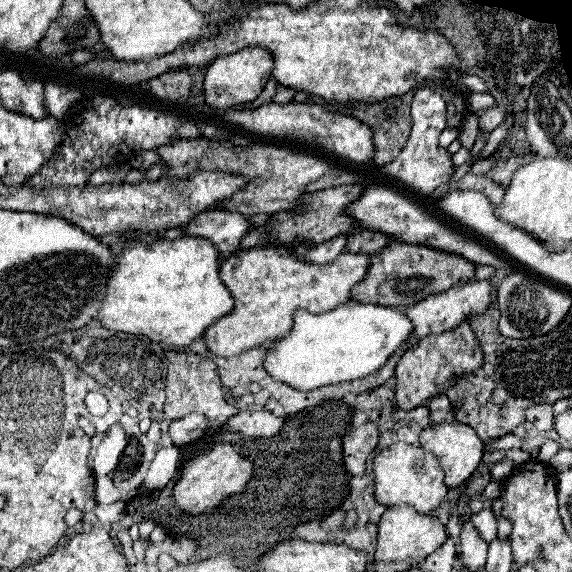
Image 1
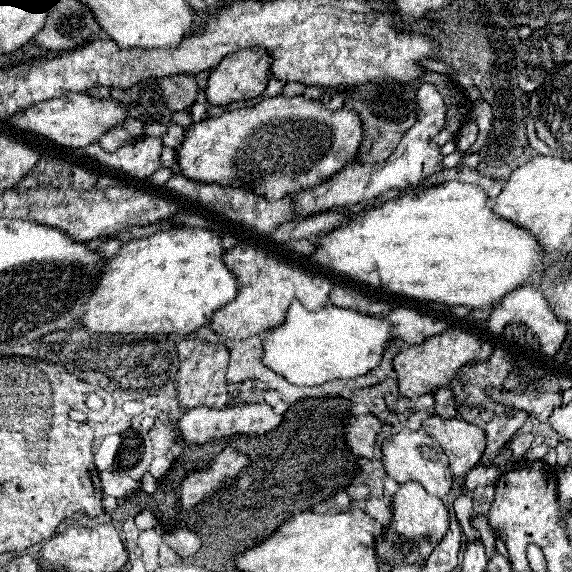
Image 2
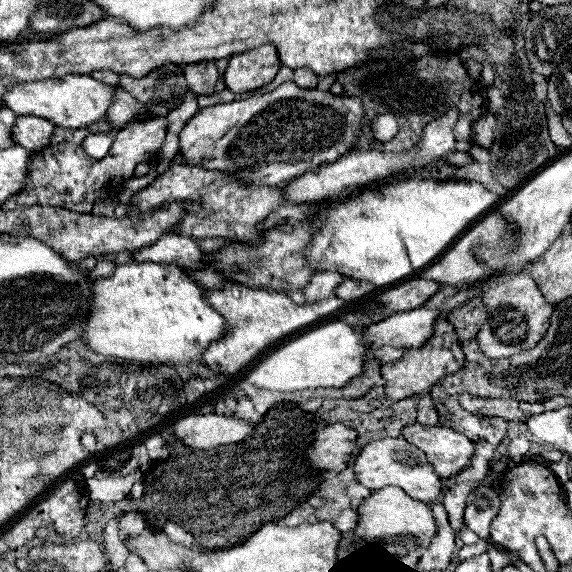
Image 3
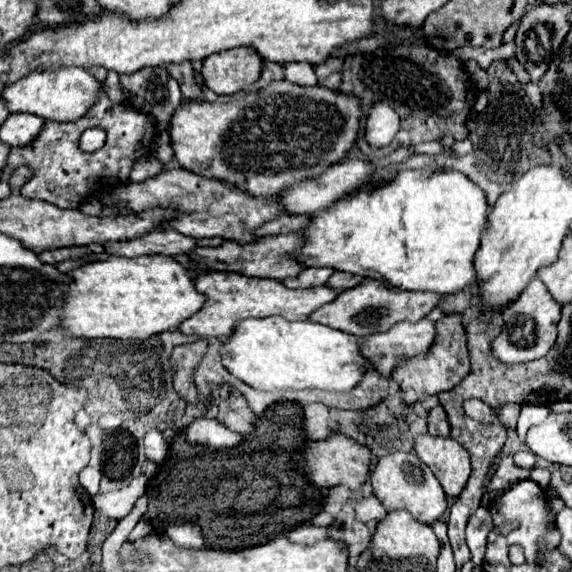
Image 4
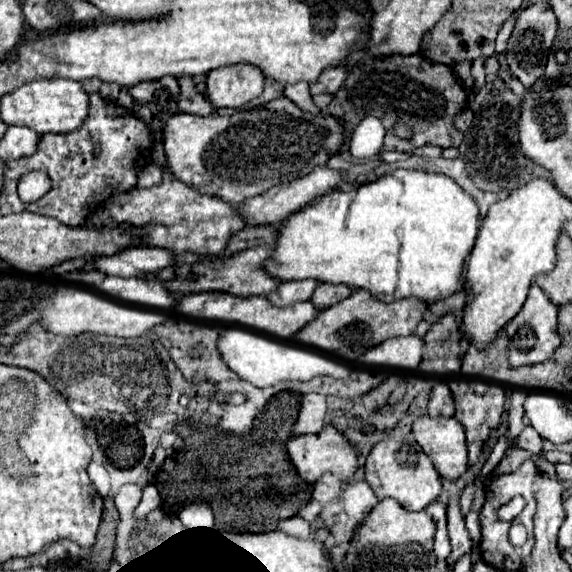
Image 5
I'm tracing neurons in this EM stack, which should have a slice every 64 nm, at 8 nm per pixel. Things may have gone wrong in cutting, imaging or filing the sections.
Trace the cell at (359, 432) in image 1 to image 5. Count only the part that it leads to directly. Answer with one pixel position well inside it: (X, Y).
(313, 456)

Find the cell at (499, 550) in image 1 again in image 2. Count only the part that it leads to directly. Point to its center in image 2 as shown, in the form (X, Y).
(499, 569)

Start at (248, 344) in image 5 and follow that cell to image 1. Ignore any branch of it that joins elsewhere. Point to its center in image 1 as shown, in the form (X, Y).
(356, 340)

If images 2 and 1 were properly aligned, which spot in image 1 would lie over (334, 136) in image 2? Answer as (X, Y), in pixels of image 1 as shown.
(336, 143)

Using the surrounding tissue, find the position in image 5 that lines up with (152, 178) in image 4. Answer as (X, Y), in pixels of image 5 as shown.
(151, 187)

